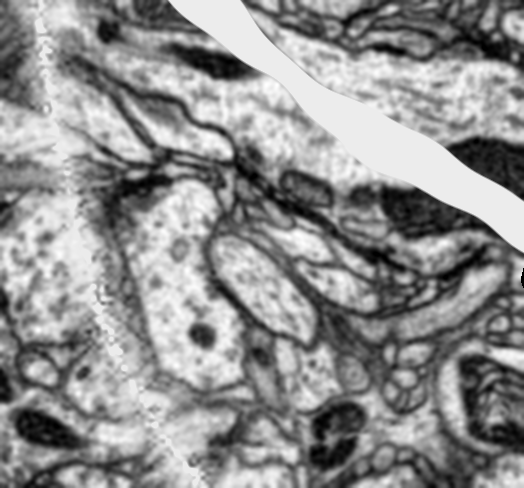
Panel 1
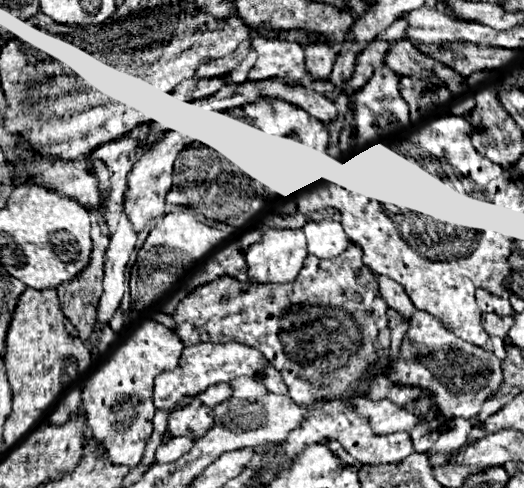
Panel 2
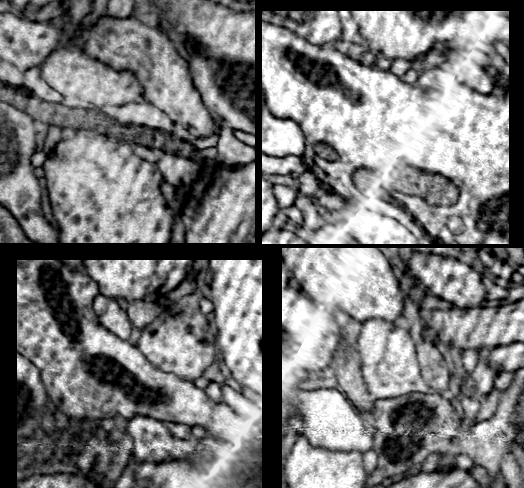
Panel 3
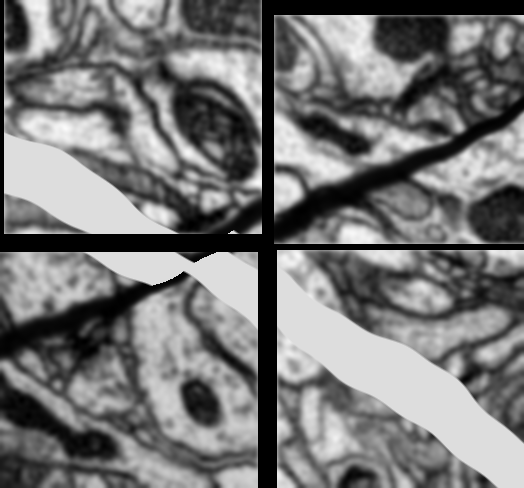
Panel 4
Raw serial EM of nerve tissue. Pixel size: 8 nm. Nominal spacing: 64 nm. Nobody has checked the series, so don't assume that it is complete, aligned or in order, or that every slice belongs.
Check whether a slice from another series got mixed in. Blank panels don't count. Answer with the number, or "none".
2

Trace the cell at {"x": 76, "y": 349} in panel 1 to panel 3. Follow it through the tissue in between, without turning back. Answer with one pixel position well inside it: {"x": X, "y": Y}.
{"x": 142, "y": 313}

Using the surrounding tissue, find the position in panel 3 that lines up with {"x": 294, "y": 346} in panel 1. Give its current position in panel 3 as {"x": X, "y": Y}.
{"x": 380, "y": 332}

